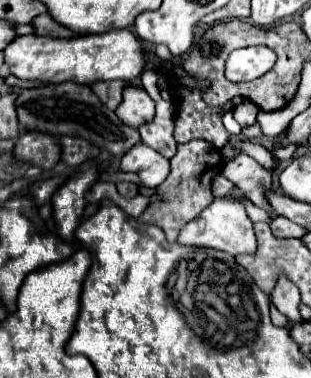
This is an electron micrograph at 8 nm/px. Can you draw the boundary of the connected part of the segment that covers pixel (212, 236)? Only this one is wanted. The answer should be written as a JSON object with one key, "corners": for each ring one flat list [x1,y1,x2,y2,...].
{"corners":[[214,199,194,221,186,223,178,235,178,243,182,245,198,245,210,247,218,251,226,251,230,255,254,255,256,253,256,237,252,231,252,221,240,201,234,199]]}

